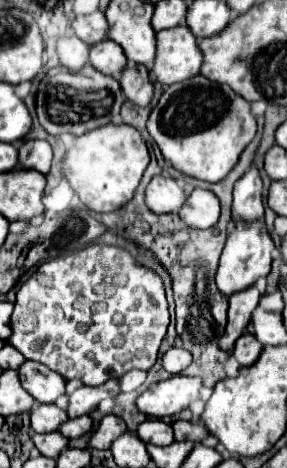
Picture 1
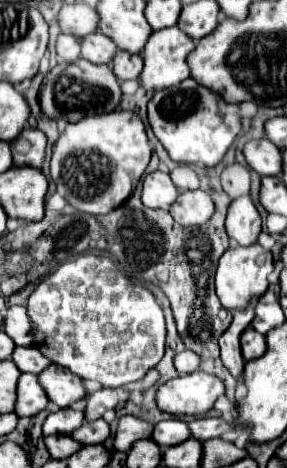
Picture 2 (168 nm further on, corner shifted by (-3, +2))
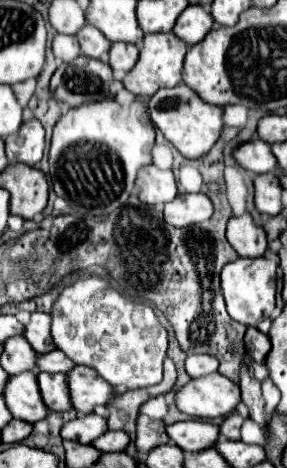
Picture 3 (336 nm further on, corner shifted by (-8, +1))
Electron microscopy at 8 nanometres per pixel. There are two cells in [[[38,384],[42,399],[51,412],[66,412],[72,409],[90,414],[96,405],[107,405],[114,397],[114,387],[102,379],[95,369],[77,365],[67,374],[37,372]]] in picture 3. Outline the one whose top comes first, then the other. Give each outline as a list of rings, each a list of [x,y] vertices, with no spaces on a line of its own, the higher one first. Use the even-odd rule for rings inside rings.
[[[77,365],[67,373],[73,409],[90,414],[96,405],[107,405],[114,397],[114,387],[95,369]]]
[[[37,372],[42,399],[51,412],[66,412],[73,409],[67,374]]]

